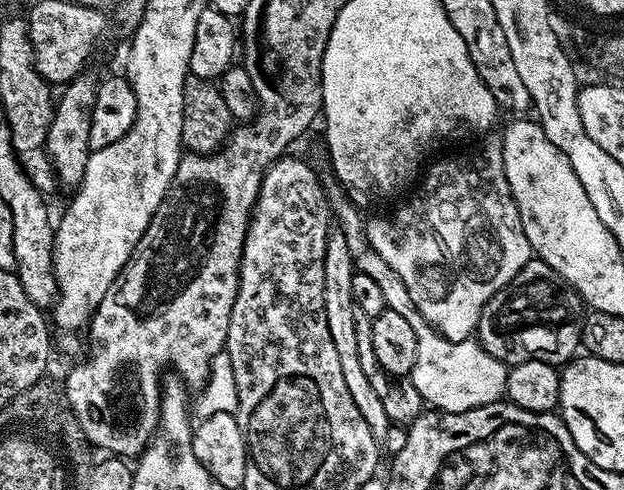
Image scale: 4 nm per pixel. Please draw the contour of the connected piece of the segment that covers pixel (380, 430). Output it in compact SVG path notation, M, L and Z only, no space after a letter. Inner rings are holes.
M338 225L332 226L327 235L325 253L325 322L329 324L329 337L333 337L333 345L337 349L341 374L345 377L349 397L353 397L356 402L373 439L383 445L393 422L383 408L380 388L375 388L376 384L367 376L365 369L361 369L361 353L357 353L357 312L353 301L353 277L356 274L357 263L346 247L345 234Z

